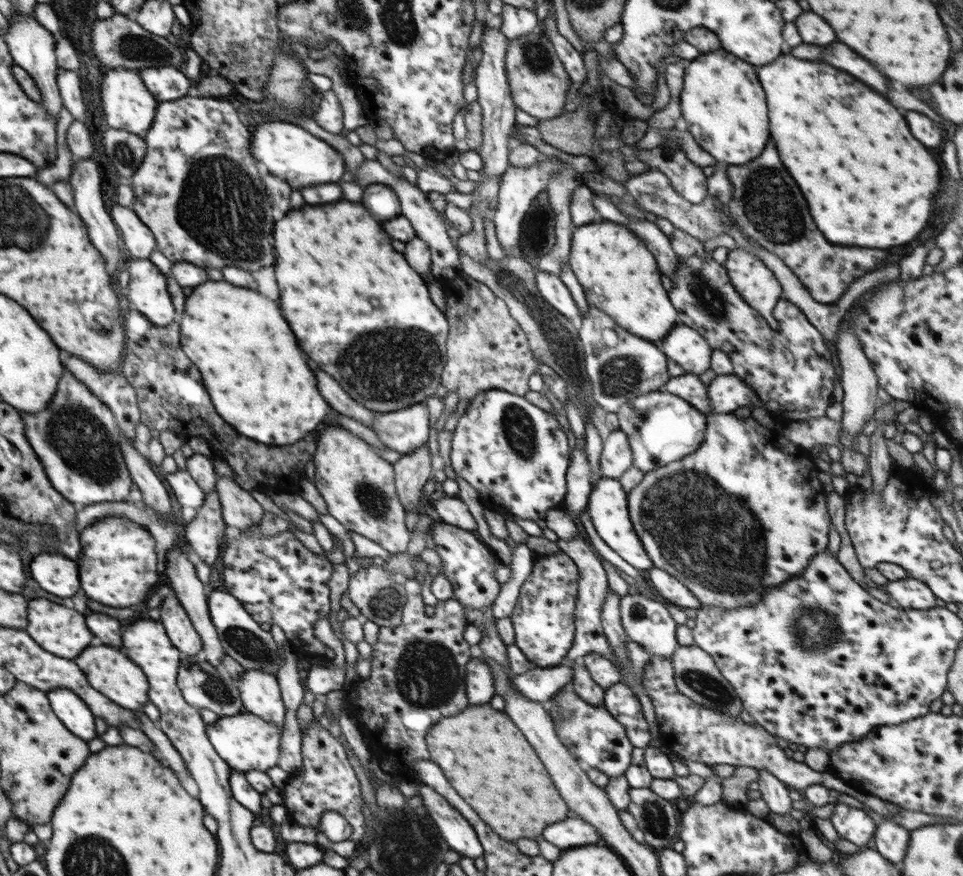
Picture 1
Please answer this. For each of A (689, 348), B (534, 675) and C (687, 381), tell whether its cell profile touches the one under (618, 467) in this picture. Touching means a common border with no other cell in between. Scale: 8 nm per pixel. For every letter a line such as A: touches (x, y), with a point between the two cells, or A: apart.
A: apart
B: apart
C: apart

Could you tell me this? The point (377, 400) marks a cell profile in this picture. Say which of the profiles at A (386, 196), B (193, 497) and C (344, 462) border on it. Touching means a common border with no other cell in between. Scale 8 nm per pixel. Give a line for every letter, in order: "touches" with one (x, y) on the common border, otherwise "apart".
A: touches (366, 207)
B: apart
C: apart

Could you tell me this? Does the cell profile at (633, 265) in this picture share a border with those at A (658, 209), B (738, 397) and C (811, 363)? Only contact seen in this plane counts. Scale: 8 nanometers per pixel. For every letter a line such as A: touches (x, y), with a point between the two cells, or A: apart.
A: apart
B: apart
C: touches (674, 307)

